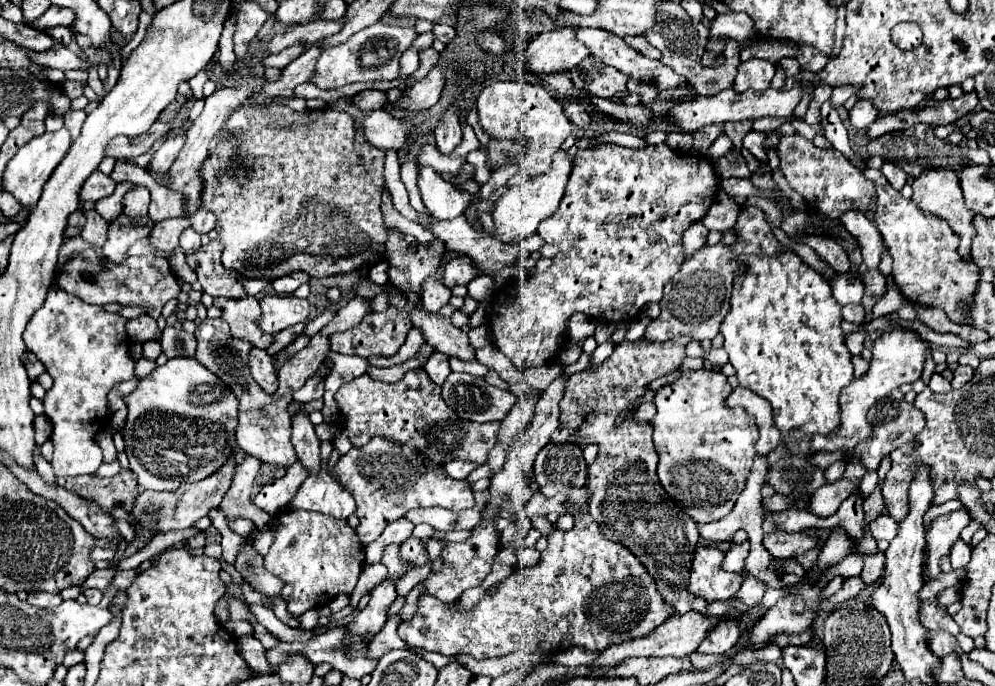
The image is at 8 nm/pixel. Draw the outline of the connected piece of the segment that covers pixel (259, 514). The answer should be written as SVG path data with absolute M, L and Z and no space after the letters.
M248 456L242 460L219 507L226 514L228 522L238 518L248 518L260 530L266 530L270 526L272 516L266 514L264 510L258 510L254 506L254 502L250 500L250 488L252 488L252 482L260 470L260 464L262 462L258 462L258 458L254 458L254 456Z

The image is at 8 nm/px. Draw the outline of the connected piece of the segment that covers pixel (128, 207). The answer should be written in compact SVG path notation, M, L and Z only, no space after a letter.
M136 186L132 192L128 192L122 200L122 212L132 218L140 218L148 214L150 204L150 192L144 186Z

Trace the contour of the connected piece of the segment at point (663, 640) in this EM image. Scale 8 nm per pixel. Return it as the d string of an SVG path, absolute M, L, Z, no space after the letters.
M686 612L686 614L676 614L672 618L668 618L662 626L656 626L646 638L636 638L632 642L622 642L622 644L614 644L614 646L608 646L600 652L600 656L594 660L592 670L598 670L600 666L618 666L622 664L626 658L634 658L634 656L686 656L686 654L692 654L696 652L698 644L704 640L704 636L708 634L708 630L718 622L718 618L704 618L702 614L698 612Z

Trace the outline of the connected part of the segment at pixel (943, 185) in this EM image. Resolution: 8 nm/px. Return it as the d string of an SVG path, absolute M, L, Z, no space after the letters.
M926 170L926 174L920 174L920 176L914 180L912 190L914 190L912 200L914 200L916 206L920 206L922 210L926 210L926 212L930 212L930 214L936 214L936 216L944 218L944 220L950 224L950 228L960 236L958 254L960 254L962 258L966 258L966 256L970 254L970 242L972 242L972 238L974 238L974 226L972 226L974 214L970 214L970 210L966 210L958 176L956 176L952 170Z

